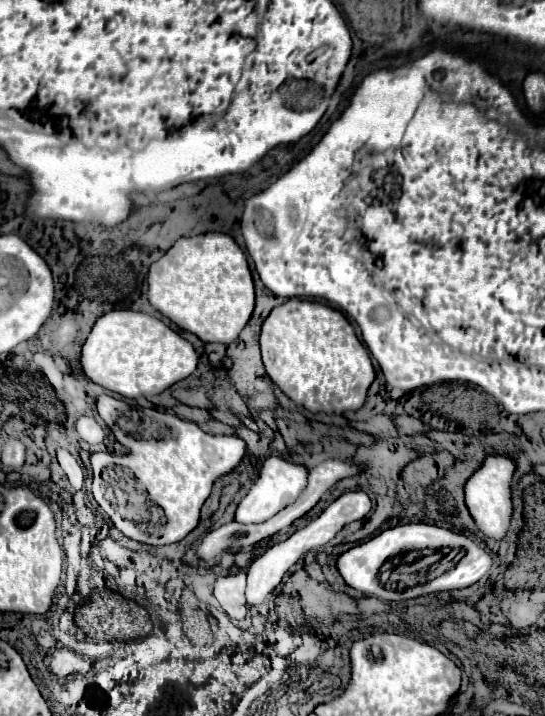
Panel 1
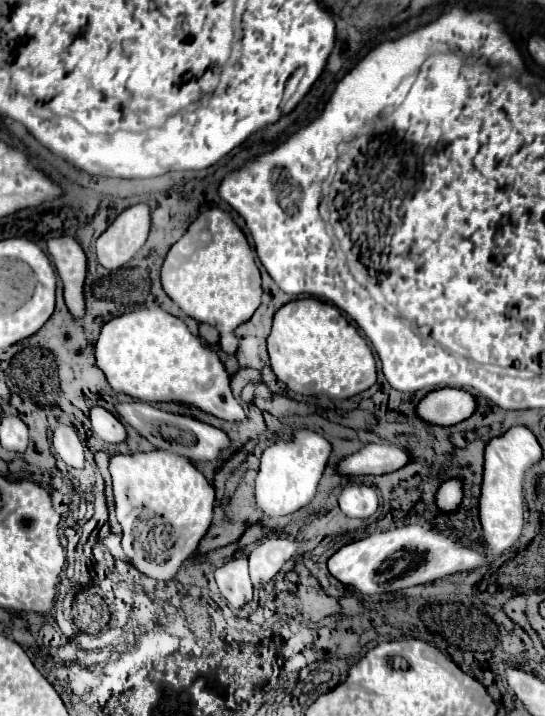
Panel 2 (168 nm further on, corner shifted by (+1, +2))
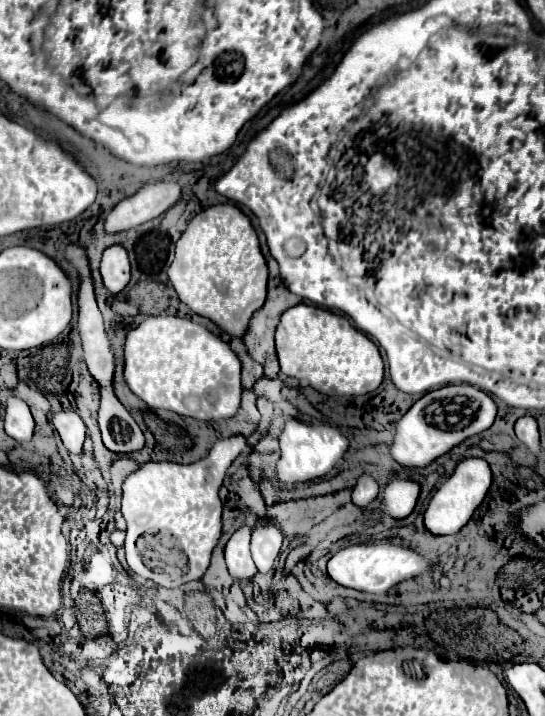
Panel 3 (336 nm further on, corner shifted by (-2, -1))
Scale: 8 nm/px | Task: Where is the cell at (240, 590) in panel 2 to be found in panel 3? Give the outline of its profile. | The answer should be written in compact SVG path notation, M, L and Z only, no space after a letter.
M247 526L239 528L225 546L225 564L235 582L253 582L257 568L249 554L249 536L251 530Z

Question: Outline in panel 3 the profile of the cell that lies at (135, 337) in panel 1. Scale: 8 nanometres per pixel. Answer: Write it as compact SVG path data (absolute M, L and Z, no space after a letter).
M147 316L137 328L125 334L123 346L123 376L129 390L139 396L149 408L163 408L181 416L191 416L205 422L231 418L241 406L241 362L227 342L213 336L201 324L179 316Z

